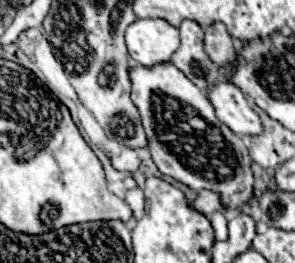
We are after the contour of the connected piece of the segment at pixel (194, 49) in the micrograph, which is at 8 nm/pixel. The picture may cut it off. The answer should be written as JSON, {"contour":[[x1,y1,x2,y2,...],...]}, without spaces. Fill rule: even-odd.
{"contour":[[183,20,179,26,181,44,171,56,175,64,197,88,207,90,219,76,219,66,209,60,203,50,203,28,193,20]]}

